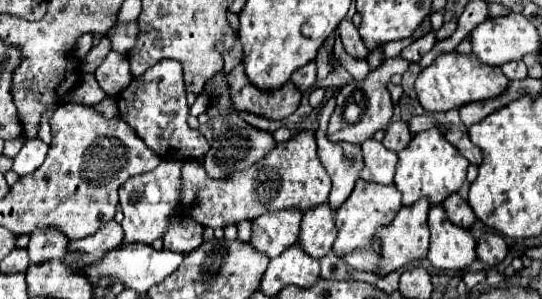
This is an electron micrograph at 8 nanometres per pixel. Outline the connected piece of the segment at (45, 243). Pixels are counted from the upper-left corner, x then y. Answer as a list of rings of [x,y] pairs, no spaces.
[[[36,229],[30,235],[30,243],[28,243],[30,265],[62,259],[66,253],[66,245],[68,245],[68,239],[56,229]]]

